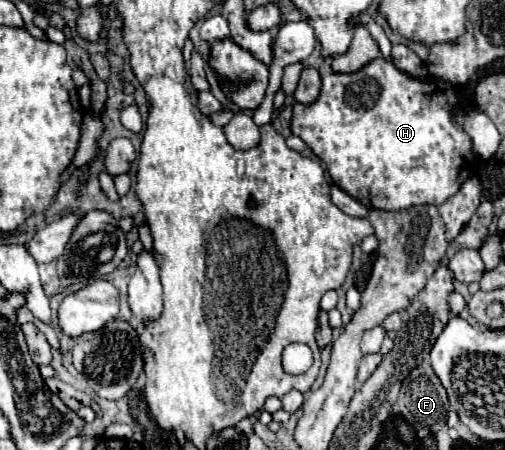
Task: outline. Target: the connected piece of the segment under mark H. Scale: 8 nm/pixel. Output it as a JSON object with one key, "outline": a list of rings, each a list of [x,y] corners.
{"outline":[[[375,58],[355,74],[333,72],[325,76],[321,94],[313,104],[293,106],[291,130],[317,158],[327,162],[329,176],[349,196],[367,208],[401,212],[409,206],[443,204],[475,174],[479,158],[471,150],[469,136],[453,122],[455,108],[459,108],[457,94],[441,94],[439,80],[411,78],[399,72],[389,60]]]}

